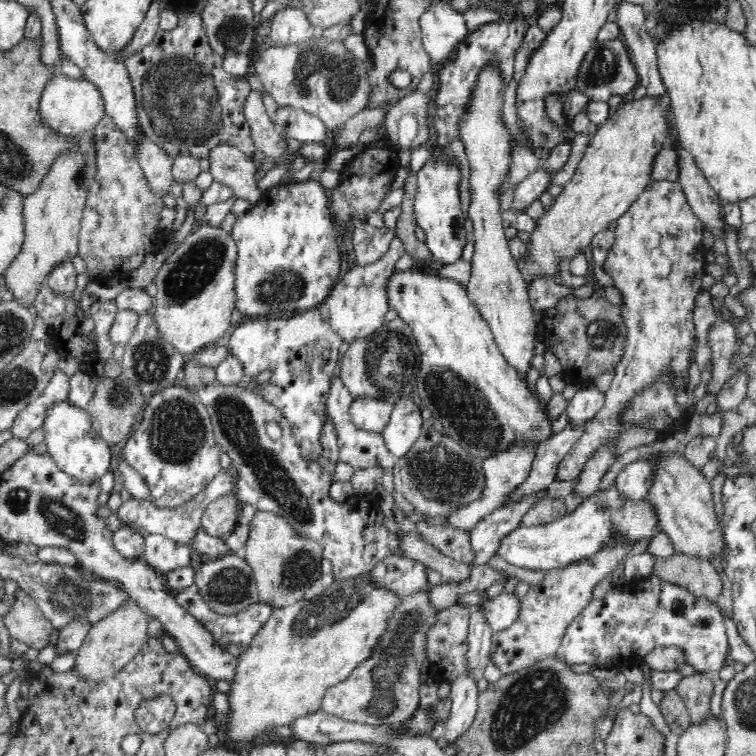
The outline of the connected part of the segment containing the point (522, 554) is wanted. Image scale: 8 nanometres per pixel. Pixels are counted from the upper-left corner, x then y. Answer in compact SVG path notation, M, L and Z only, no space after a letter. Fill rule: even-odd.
M614 481L608 486L598 487L590 496L584 497L571 513L548 525L516 528L502 540L497 553L512 565L545 572L593 560L605 551L629 550L638 544L648 546L650 542L640 540L654 540L662 533L664 527L658 507L648 498L648 494L630 497Z

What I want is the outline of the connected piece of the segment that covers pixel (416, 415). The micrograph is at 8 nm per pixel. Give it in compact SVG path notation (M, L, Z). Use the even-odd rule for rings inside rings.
M408 396L394 404L388 426L381 432L386 450L396 459L412 450L423 425L421 408Z

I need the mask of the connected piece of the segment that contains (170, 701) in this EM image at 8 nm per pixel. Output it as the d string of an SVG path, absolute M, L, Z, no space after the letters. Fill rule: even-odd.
M164 692L142 700L134 708L133 715L141 732L151 736L167 730L174 721L177 710L174 696Z

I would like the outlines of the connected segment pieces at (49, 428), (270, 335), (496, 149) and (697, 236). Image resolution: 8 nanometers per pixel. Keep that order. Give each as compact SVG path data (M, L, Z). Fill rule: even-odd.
M67 402L56 404L48 410L43 426L47 453L54 459L56 466L65 472L74 482L92 486L99 484L112 468L110 444L97 433L88 420L85 410L72 408Z
M316 306L313 309L299 310L297 312L294 312L293 314L282 314L281 316L278 317L268 317L262 315L245 318L244 321L240 323L239 326L236 326L234 330L230 332L229 345L231 353L233 354L234 357L236 357L237 361L241 362L241 365L243 366L243 374L245 376L252 377L266 369L271 369L273 371L273 375L269 380L269 384L268 386L266 386L266 395L268 395L268 398L264 398L264 400L267 400L268 402L270 402L270 404L274 404L274 406L278 407L278 409L282 411L283 416L285 416L286 420L291 424L294 438L296 439L296 442L300 447L302 456L304 456L304 458L306 459L310 459L311 461L314 461L315 458L321 452L318 431L321 425L321 420L323 419L323 410L327 408L327 398L328 398L327 394L329 393L329 380L330 377L332 376L332 372L334 372L334 368L336 368L340 341L341 341L340 337L338 336L338 334L336 334L336 331L332 328L330 318L328 318L328 316L326 316L326 314L324 314L324 312L320 310L319 306Z
M486 70L480 78L477 89L477 98L472 106L472 112L469 118L464 123L463 136L466 155L468 156L470 164L470 189L469 194L471 198L468 225L473 228L476 246L474 256L472 258L472 276L466 286L467 295L470 300L478 307L479 313L488 321L492 333L495 334L496 342L504 357L518 367L522 373L528 372L532 356L535 355L534 337L536 334L536 314L534 314L534 307L529 301L529 284L524 277L524 273L518 266L518 261L506 242L502 228L501 211L499 207L498 196L496 190L500 188L502 182L506 178L505 172L508 170L510 164L510 154L508 147L509 136L504 129L504 124L501 122L502 118L502 82L496 70Z
M656 179L648 185L630 209L616 220L615 239L603 268L612 280L612 286L620 292L621 315L625 324L624 352L612 379L609 390L606 392L606 404L590 419L588 430L584 436L574 444L574 448L560 461L555 480L558 482L572 482L580 472L590 453L606 437L613 435L619 426L615 418L623 402L635 393L642 385L648 384L656 373L664 367L674 367L676 373L682 373L686 379L684 388L688 385L688 366L690 355L694 346L694 304L696 296L703 291L702 278L706 276L705 265L707 248L702 244L704 230L702 223L694 215L682 183Z

